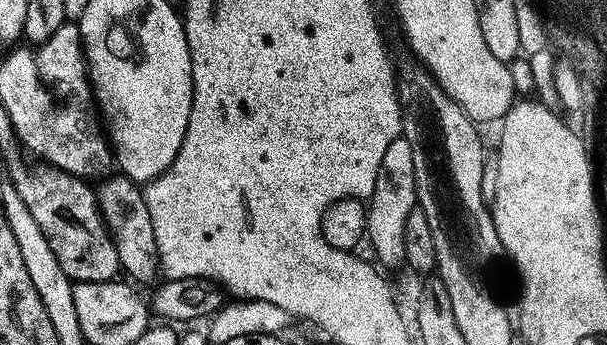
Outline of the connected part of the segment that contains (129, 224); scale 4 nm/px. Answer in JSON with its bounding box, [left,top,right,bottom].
[96,175,161,286]

